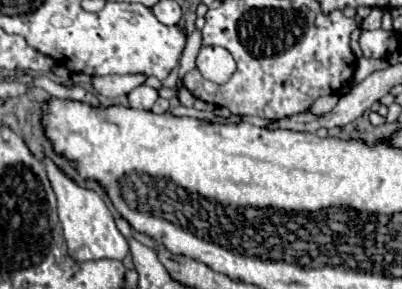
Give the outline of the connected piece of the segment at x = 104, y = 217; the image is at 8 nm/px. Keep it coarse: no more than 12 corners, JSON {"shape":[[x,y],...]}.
{"shape":[[50,159],[68,255],[74,261],[130,253],[106,203]]}

